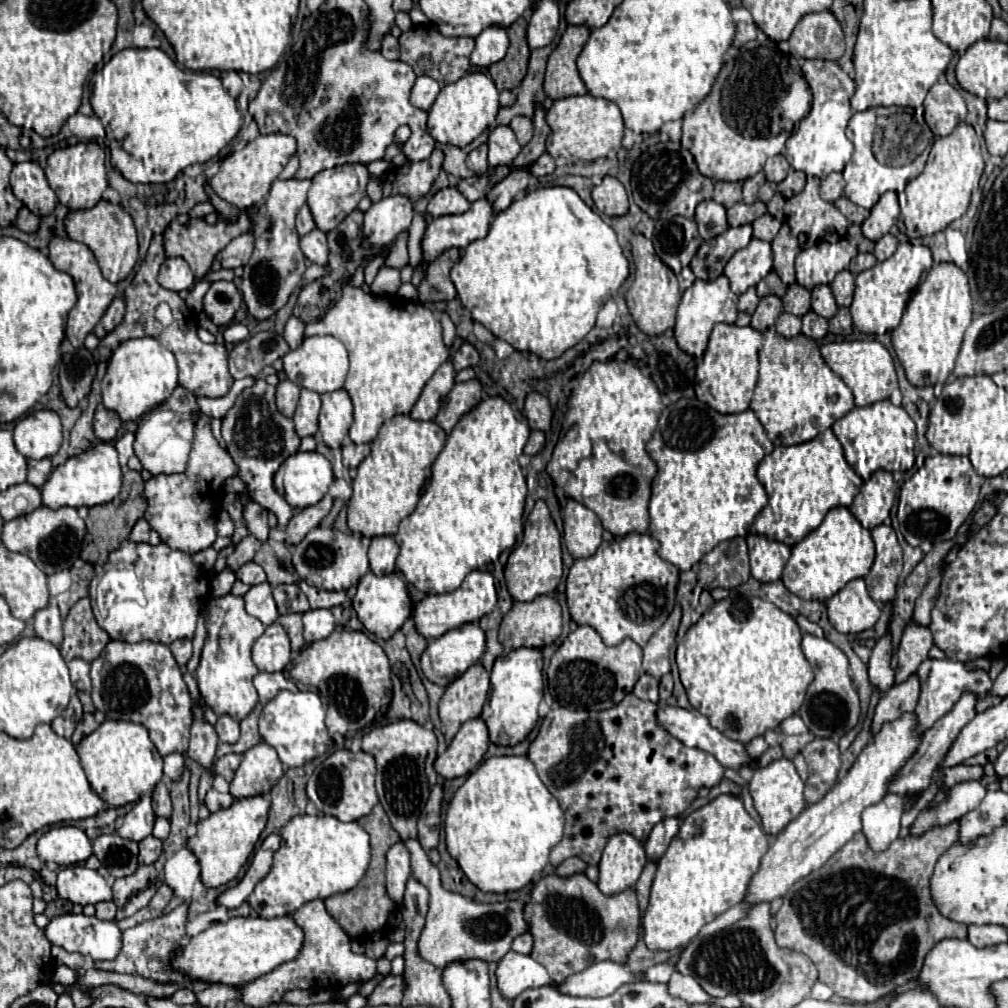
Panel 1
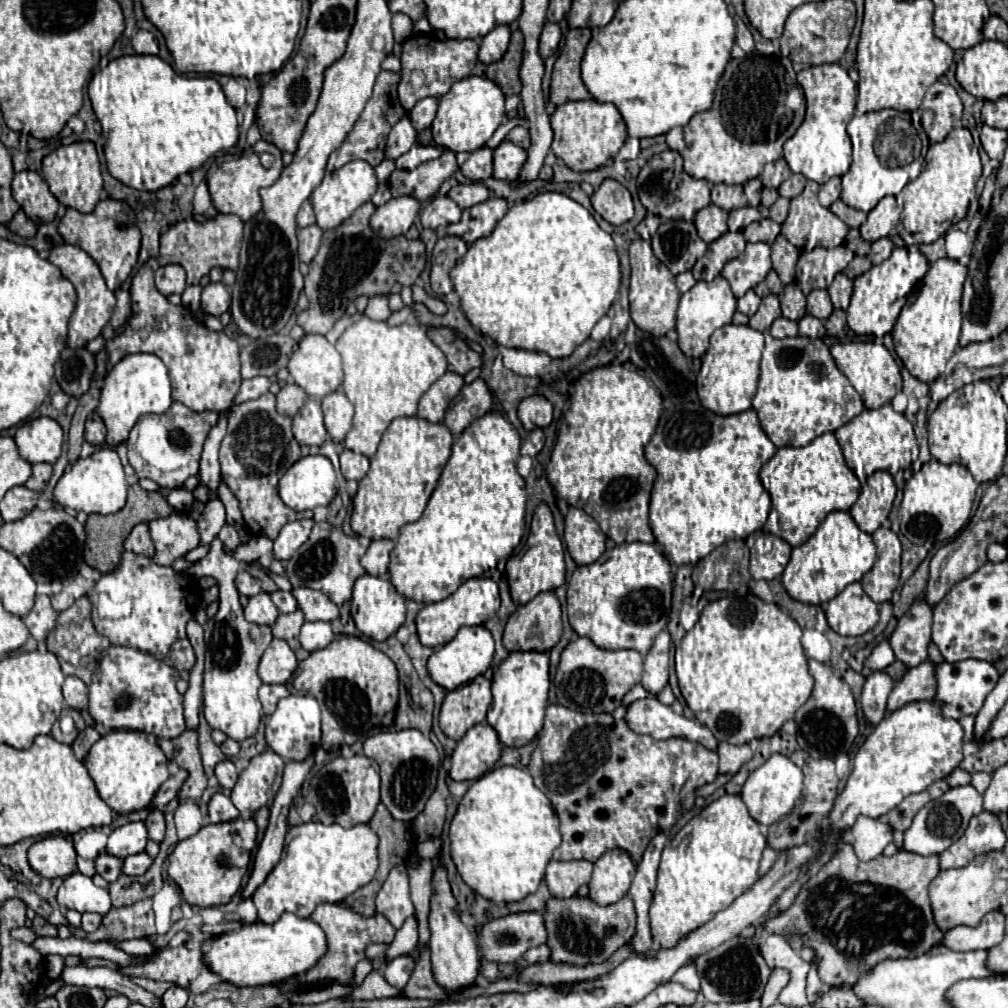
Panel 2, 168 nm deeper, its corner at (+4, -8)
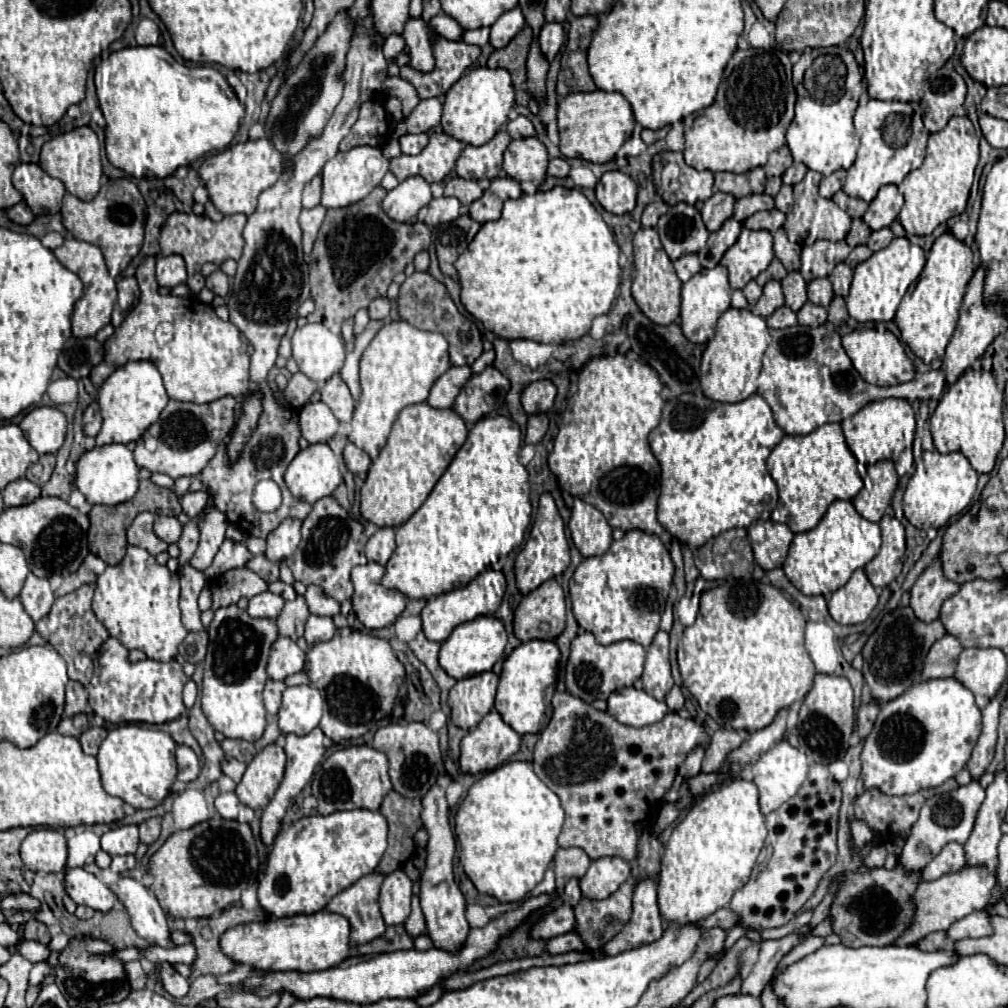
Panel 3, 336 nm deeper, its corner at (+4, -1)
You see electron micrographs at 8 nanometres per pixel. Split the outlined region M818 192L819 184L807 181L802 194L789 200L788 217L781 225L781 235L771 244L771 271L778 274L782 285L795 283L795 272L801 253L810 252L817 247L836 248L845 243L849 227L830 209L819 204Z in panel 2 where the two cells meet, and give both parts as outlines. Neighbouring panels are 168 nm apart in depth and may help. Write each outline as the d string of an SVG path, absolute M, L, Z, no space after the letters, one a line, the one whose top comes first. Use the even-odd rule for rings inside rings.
M807 181L802 194L789 200L788 217L781 225L781 235L790 241L790 244L798 248L801 253L810 252L814 248L836 248L845 243L849 227L832 213L830 209L824 208L818 201L819 184Z
M778 235L771 244L771 271L778 274L782 285L795 283L795 272L801 251L790 244L784 235Z

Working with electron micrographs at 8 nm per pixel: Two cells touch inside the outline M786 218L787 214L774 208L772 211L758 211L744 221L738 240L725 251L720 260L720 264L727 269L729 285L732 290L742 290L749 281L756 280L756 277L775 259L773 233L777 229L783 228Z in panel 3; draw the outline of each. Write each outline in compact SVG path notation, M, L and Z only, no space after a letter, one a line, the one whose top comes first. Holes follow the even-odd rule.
M775 208L772 211L758 211L744 221L743 227L752 230L765 229L773 234L777 229L783 228L786 218L787 214Z
M743 227L736 243L725 251L720 264L727 269L732 290L742 290L775 259L773 234L765 229Z

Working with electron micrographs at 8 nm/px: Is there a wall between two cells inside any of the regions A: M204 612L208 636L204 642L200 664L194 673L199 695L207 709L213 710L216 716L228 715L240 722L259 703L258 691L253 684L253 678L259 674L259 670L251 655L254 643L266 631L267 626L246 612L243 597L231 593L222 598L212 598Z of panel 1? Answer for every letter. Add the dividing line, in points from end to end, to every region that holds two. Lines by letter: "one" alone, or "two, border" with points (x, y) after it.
A: one

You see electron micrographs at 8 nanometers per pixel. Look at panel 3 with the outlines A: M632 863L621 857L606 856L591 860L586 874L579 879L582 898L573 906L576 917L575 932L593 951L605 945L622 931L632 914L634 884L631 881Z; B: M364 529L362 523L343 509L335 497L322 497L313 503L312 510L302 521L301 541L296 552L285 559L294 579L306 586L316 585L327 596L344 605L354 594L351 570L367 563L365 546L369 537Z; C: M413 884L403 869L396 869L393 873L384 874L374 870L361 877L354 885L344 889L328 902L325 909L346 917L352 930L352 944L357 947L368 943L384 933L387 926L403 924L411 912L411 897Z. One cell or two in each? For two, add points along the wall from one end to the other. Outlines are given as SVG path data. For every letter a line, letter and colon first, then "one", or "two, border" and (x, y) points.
A: two, border (629, 882), (625, 881), (605, 898), (583, 897)
B: one
C: two, border (387, 874), (380, 885), (377, 899), (381, 917), (387, 925)

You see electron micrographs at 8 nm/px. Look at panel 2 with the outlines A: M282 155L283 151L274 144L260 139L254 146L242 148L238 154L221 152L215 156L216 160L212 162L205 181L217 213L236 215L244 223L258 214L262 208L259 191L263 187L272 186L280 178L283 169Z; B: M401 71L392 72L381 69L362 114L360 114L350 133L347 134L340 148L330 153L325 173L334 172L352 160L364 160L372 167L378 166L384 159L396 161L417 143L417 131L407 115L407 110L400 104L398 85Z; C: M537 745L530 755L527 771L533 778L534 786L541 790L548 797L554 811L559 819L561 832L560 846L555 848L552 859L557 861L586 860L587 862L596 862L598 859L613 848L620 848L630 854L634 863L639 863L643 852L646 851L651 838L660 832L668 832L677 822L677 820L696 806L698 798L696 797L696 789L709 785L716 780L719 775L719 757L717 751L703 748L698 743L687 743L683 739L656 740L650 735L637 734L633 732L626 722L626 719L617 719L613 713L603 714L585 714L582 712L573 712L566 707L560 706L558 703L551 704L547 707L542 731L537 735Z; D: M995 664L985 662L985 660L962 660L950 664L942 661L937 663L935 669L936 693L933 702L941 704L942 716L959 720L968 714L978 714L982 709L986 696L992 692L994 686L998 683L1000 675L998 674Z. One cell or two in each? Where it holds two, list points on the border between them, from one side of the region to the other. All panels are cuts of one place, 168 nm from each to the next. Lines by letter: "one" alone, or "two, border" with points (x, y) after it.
A: one
B: two, border (406, 114), (387, 133), (384, 147), (385, 158)
C: one
D: one

